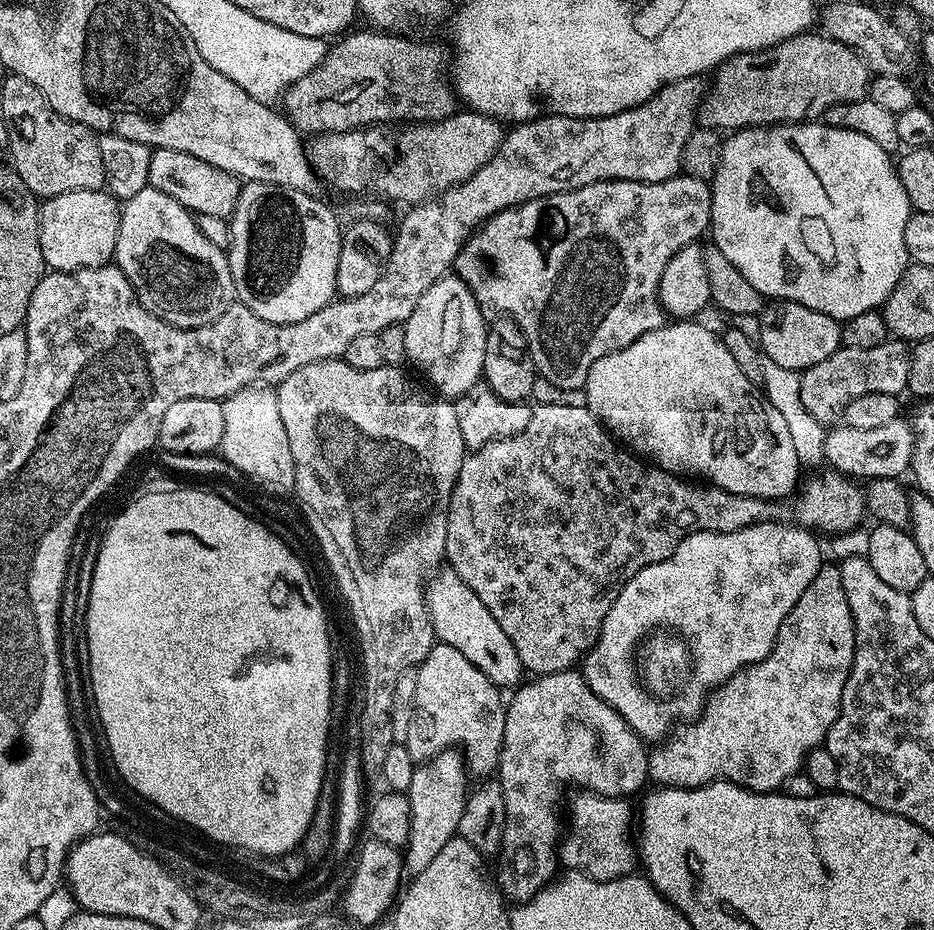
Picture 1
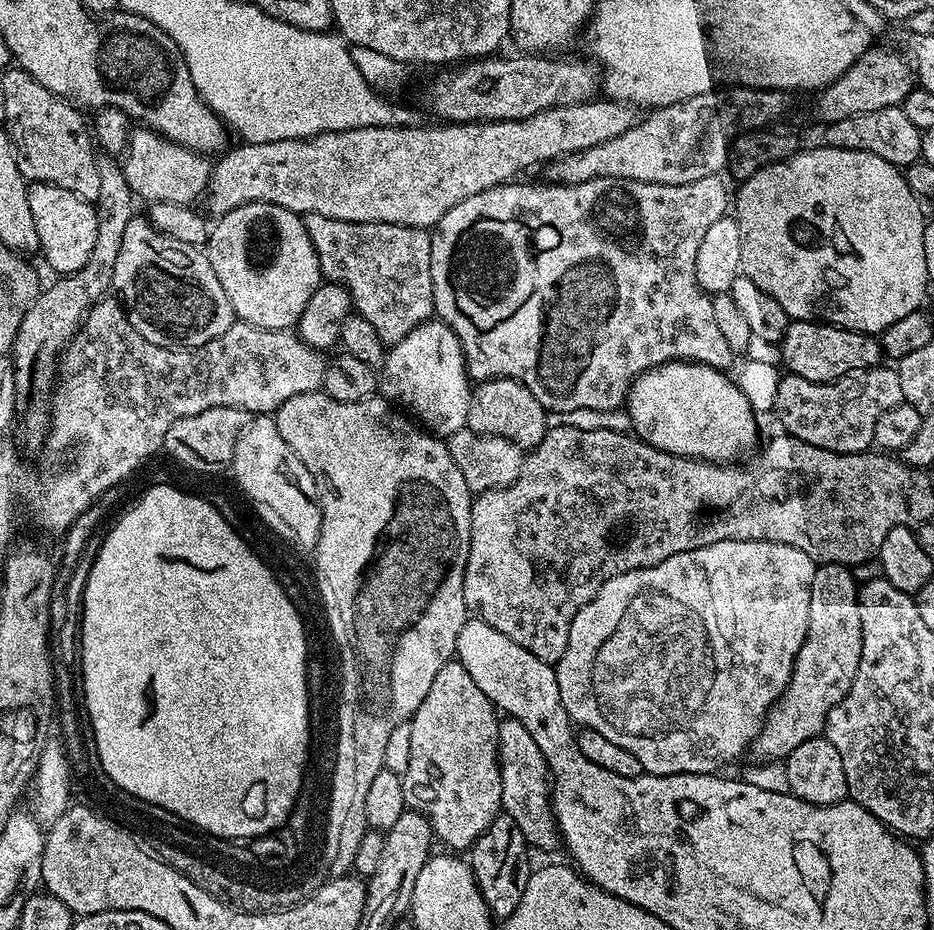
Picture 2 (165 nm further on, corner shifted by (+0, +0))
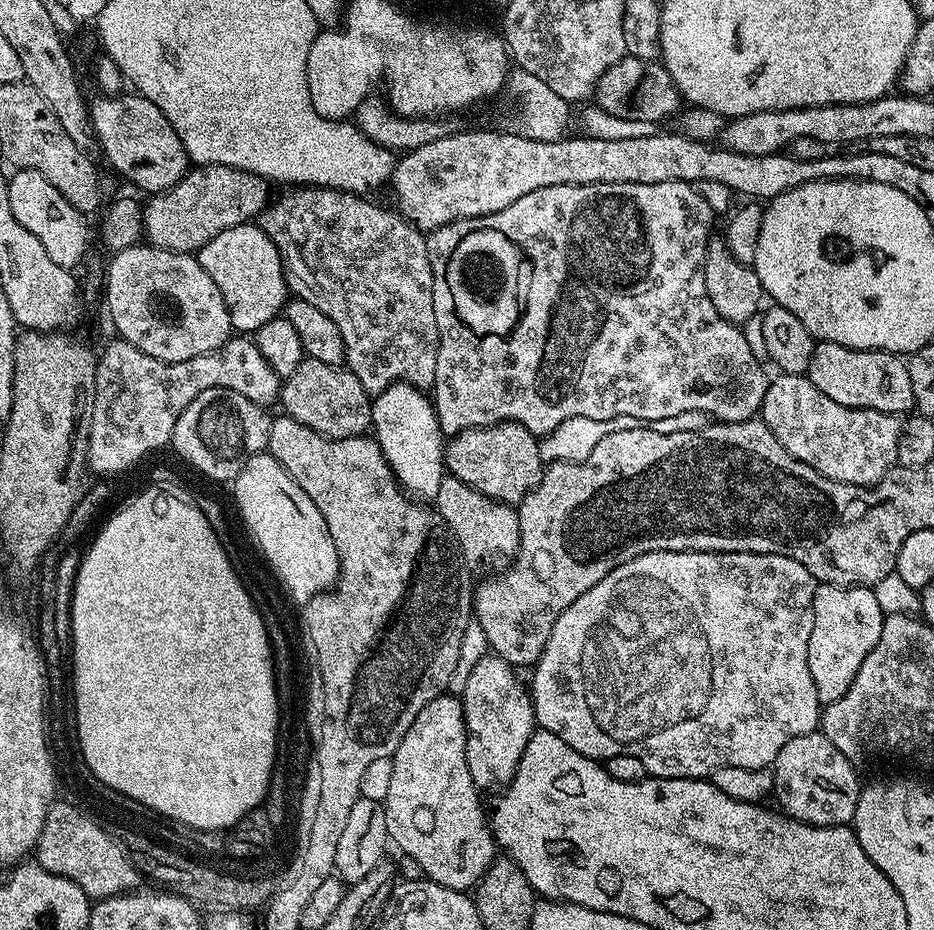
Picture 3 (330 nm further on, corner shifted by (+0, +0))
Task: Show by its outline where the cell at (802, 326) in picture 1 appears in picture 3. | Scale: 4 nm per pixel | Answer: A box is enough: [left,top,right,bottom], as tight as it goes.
[806,341,914,416]

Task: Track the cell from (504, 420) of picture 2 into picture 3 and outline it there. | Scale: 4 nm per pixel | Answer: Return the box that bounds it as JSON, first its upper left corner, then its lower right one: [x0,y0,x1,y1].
[444,420,546,506]

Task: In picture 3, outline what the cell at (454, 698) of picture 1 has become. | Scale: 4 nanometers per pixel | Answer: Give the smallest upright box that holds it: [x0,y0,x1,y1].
[382,695,498,892]

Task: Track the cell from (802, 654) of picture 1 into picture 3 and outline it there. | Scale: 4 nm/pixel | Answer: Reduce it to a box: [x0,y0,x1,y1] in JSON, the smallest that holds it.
[808,583,886,705]

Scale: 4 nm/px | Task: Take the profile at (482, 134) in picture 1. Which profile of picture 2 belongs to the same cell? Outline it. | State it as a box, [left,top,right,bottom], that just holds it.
[206,98,641,230]

